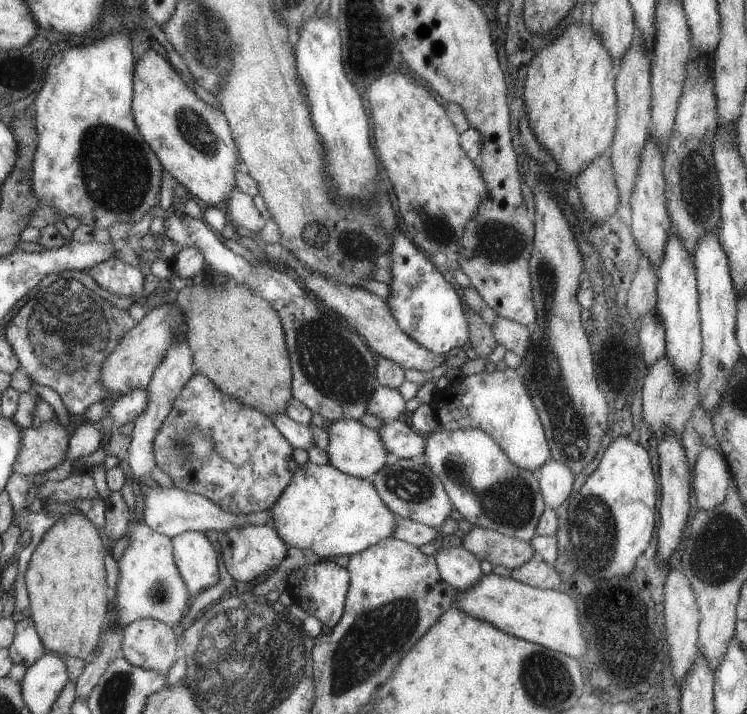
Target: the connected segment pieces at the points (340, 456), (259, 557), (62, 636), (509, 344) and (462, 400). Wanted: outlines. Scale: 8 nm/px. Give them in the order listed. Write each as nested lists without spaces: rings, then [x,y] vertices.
[[[352,419],[336,420],[324,428],[329,436],[329,442],[325,446],[328,464],[333,465],[339,472],[365,479],[367,476],[381,471],[385,466],[389,452],[387,452],[386,445],[383,444],[382,437],[379,436],[377,430],[371,430],[361,422]]]
[[[271,524],[231,528],[229,532],[222,534],[218,543],[221,546],[224,570],[240,587],[247,585],[249,580],[255,579],[265,571],[275,570],[290,552],[290,545],[279,536]]]
[[[82,513],[67,514],[53,524],[43,534],[37,544],[25,572],[25,583],[29,598],[30,618],[37,629],[39,640],[47,652],[70,656],[88,661],[94,649],[98,647],[101,622],[107,612],[107,586],[105,586],[105,568],[103,568],[103,546],[95,526]]]
[[[498,317],[492,325],[493,337],[496,343],[501,344],[506,350],[511,351],[519,358],[528,351],[530,346],[530,327],[517,322]]]
[[[507,366],[491,373],[482,371],[472,376],[453,378],[445,388],[435,391],[429,406],[437,416],[441,429],[483,430],[498,442],[507,457],[519,468],[537,473],[550,459],[550,444],[545,440],[546,432],[526,382]]]

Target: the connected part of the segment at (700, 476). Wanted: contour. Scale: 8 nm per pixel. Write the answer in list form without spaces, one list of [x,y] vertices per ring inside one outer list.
[[[703,444],[693,467],[691,480],[697,512],[707,512],[719,507],[726,500],[730,481],[730,466],[722,452],[716,452]]]

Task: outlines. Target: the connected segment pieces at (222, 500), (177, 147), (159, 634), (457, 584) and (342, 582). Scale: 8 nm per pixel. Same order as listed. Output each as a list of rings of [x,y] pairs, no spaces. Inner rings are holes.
[[[194,373],[182,385],[163,424],[153,438],[153,459],[172,483],[172,487],[207,498],[227,513],[259,513],[271,508],[298,470],[290,442],[278,432],[265,414],[219,392],[205,376]]]
[[[145,50],[137,53],[134,69],[133,83],[133,116],[138,132],[142,134],[143,140],[153,150],[158,162],[163,169],[175,179],[177,184],[182,185],[189,194],[195,196],[210,207],[220,207],[225,199],[229,199],[234,191],[233,164],[235,164],[235,144],[233,144],[233,132],[229,132],[223,114],[215,110],[213,106],[199,100],[193,90],[189,90],[179,74],[167,64],[165,56],[159,56],[155,50]]]
[[[141,618],[123,628],[121,656],[132,666],[166,674],[175,662],[177,640],[163,622]]]
[[[441,547],[433,556],[442,580],[458,592],[465,592],[482,576],[480,563],[473,554],[466,552],[462,547]]]
[[[331,560],[315,562],[297,570],[291,570],[287,576],[285,591],[290,594],[297,604],[308,616],[314,616],[321,626],[333,629],[342,619],[345,611],[346,593],[349,591],[350,578],[346,568],[333,564]]]

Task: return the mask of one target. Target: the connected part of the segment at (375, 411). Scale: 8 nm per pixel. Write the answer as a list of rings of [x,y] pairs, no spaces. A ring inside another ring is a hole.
[[[379,386],[367,404],[366,414],[376,416],[381,421],[391,422],[405,412],[405,403],[397,389]]]

